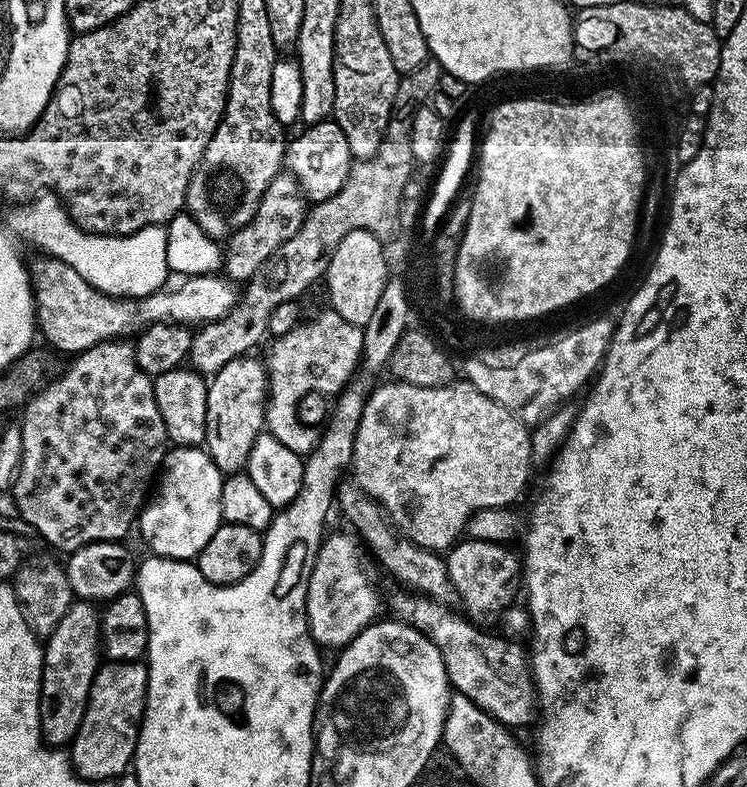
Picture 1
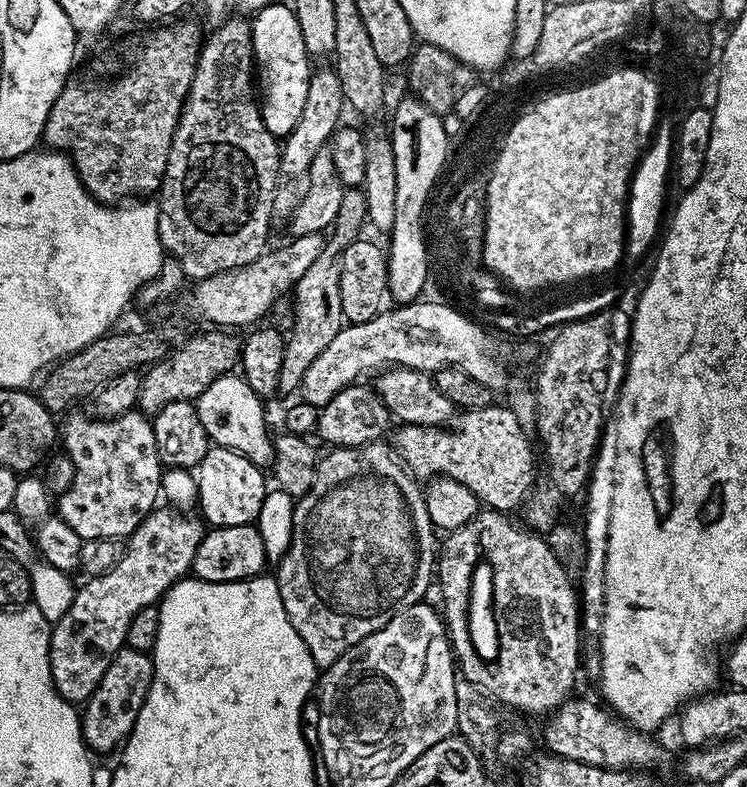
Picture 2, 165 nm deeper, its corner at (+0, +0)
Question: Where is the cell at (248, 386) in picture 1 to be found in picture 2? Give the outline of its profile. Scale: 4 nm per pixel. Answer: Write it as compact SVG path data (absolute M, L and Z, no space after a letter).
M363 187L345 188L342 206L338 206L338 218L327 233L322 254L310 262L306 274L298 278L294 286L296 309L292 312L292 333L287 333L284 357L281 362L279 391L294 393L301 387L303 375L322 350L330 345L340 328L346 324L342 310L342 254L346 246L361 239L363 228L368 224L366 194Z

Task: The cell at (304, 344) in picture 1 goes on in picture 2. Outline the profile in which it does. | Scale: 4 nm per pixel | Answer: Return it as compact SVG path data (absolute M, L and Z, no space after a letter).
M392 366L376 377L376 388L384 403L372 389L361 384L348 385L320 409L315 431L317 437L334 448L359 448L373 443L383 437L381 434L388 422L386 407L404 424L444 426L452 415L457 415L456 405L446 398L446 394L442 394L442 390L438 390L435 379L427 371Z

